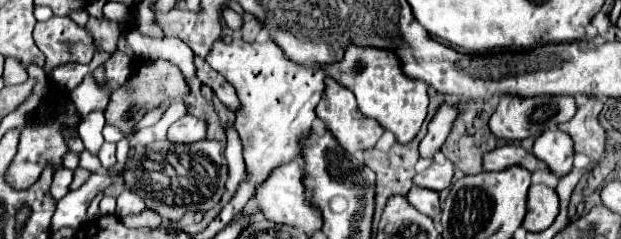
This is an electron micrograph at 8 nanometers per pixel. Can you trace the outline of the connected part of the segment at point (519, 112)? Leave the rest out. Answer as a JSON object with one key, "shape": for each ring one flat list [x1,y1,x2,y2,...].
{"shape":[[539,95,539,97,501,97,495,113,489,119,489,129,495,137,507,139,507,141,521,141,531,135,539,135,547,129,555,129,559,123,569,121,575,115,575,99,573,97,551,97,551,95]]}

